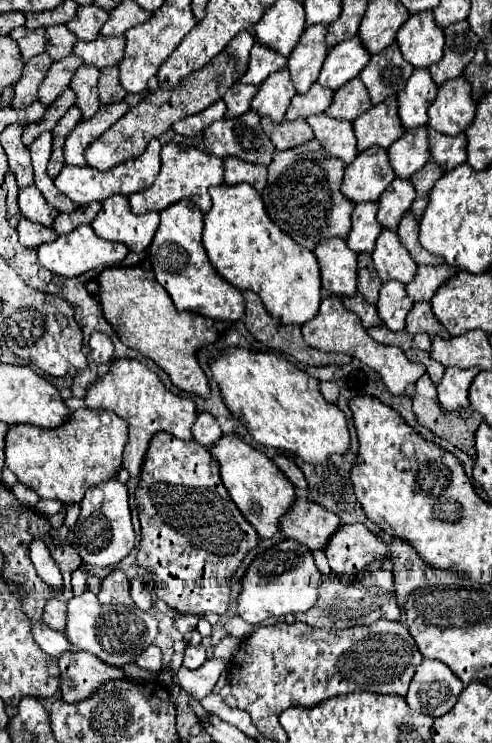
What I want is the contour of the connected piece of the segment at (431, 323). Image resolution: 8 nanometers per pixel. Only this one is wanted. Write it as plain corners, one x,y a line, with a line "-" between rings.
428,302
414,304
414,308
410,310
410,314
406,318
406,330
408,330
408,334
422,334
422,332
426,332
430,336
450,338
448,330
444,330
444,326
434,318
434,312
432,312

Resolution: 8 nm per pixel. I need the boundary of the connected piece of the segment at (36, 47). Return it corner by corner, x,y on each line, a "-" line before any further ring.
16,28
8,36
18,42
18,48
20,48
24,62
28,62
32,56
44,52
44,28
36,28
36,30

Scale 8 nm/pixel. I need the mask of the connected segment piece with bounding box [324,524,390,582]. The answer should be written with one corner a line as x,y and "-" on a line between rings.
340,524
336,534
328,540
324,554
330,568
352,582
352,576
374,560
384,560
390,556
386,544
374,536
364,524

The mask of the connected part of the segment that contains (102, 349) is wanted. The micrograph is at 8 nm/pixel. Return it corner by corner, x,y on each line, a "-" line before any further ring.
94,332
90,338
90,356
96,364
108,364
112,360
114,354
114,344
112,340
102,334
102,332

